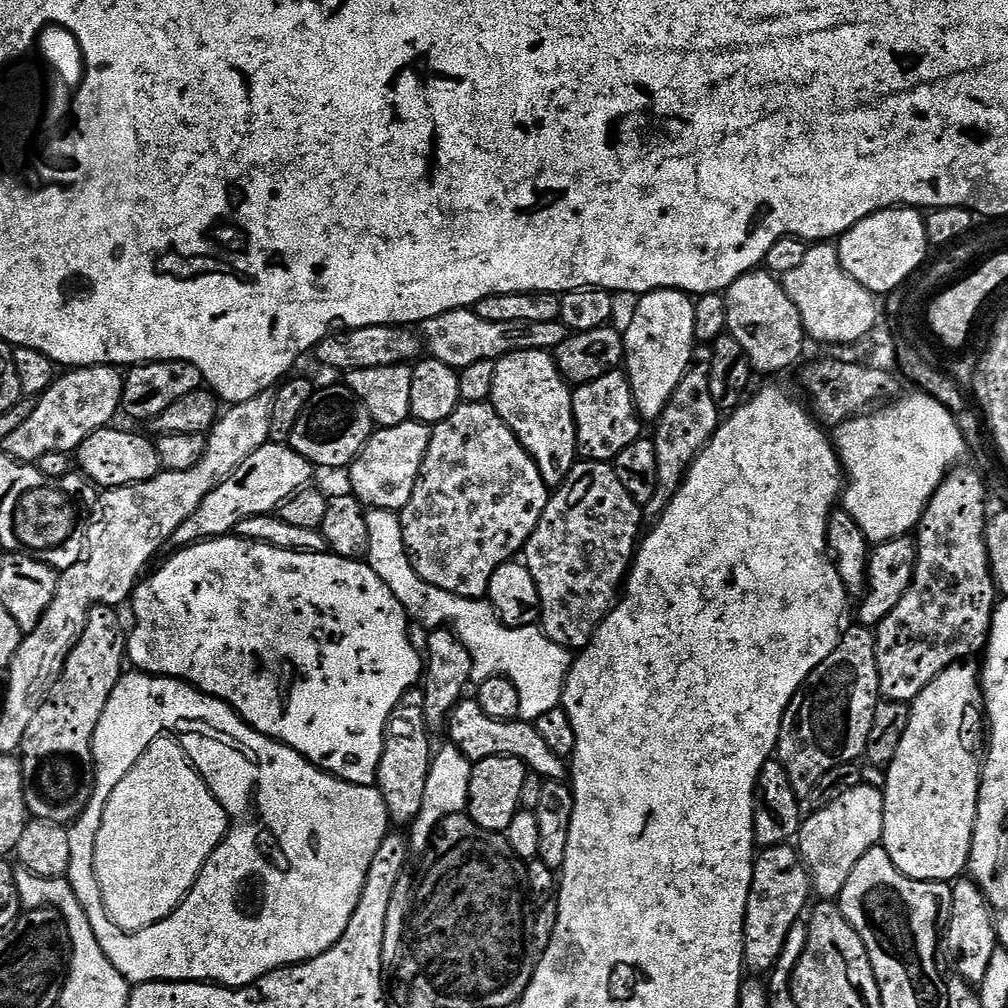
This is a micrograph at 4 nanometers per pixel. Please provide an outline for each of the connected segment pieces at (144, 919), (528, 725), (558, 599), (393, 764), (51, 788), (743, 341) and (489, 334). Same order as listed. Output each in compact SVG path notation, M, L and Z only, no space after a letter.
M160 740L160 744L156 744L156 748L145 750L142 758L138 758L138 762L130 770L130 774L126 774L126 778L122 778L122 782L118 782L118 786L114 786L114 794L110 794L110 802L104 811L102 826L98 832L97 846L94 850L94 870L97 874L98 884L101 886L102 898L105 900L105 908L109 918L122 930L131 933L142 931L143 928L148 928L151 924L157 924L160 920L166 919L171 912L176 911L185 896L188 895L188 891L196 884L200 871L206 866L210 854L214 854L214 850L223 842L224 837L220 832L224 830L226 815L227 812L216 801L215 794L209 788L209 781L197 772L195 765L188 768L188 764L184 764L184 756L180 756L180 748L176 748L176 744L168 744L168 740Z
M465 698L456 705L448 720L446 736L456 743L456 748L461 752L463 759L475 762L482 758L494 758L495 756L509 756L518 758L535 775L543 776L545 781L563 781L569 775L570 768L558 753L552 749L552 744L536 729L535 723L527 719L499 720L490 718L486 710L482 710L480 703L475 698Z
M585 459L576 463L564 483L551 493L534 534L522 549L522 556L540 591L542 630L556 644L569 650L587 648L600 623L612 611L642 536L640 512L641 505L636 504L626 486L622 486L615 467L602 460Z
M417 686L402 694L399 706L392 711L392 717L388 719L384 753L376 775L393 825L411 825L422 810L422 798L426 795L426 778L434 762L431 739L433 740L433 737L424 720L424 689Z
M97 606L92 609L91 614L88 616L88 625L82 634L82 638L74 646L74 650L68 655L68 661L64 663L64 672L60 675L52 691L44 700L44 705L38 710L38 714L34 714L34 722L30 722L30 730L26 730L24 735L24 742L22 745L22 763L24 765L24 783L26 785L25 794L28 802L29 813L37 820L49 820L55 824L63 824L68 826L76 821L79 816L87 810L88 803L92 797L92 788L96 784L96 766L92 759L92 739L96 733L98 722L102 718L102 710L106 710L106 702L110 698L110 694L114 690L114 686L120 680L120 677L125 675L126 657L128 654L128 636L126 635L126 624L120 621L120 616L115 607L112 606Z
M753 270L740 276L726 290L728 301L727 331L739 344L753 369L780 372L804 352L806 333L798 306L789 298L783 283L767 270Z
M456 308L446 314L438 314L434 318L424 321L422 325L422 340L426 345L426 352L433 360L446 362L446 366L462 369L474 366L474 362L483 360L501 360L511 352L522 350L542 350L552 352L563 340L568 339L569 329L559 320L550 322L486 322L475 312L467 308Z

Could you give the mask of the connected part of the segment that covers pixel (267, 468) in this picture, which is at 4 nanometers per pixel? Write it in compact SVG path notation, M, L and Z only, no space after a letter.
M287 443L263 444L242 462L236 472L206 496L198 510L174 532L171 543L187 546L198 544L201 540L215 540L217 536L235 533L236 527L248 518L273 515L291 496L297 496L303 488L313 483L312 472L314 465Z

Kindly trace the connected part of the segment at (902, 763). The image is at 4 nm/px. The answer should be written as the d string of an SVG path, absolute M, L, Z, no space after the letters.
M953 666L947 668L942 675L934 678L934 682L930 682L930 686L926 686L926 690L922 690L922 694L918 694L915 700L911 701L910 707L912 717L906 728L906 734L902 736L902 742L896 747L896 751L892 753L892 763L887 765L888 785L883 785L884 793L884 838L882 846L890 854L890 858L894 862L894 866L898 866L898 870L902 870L902 874L906 874L915 880L934 880L937 882L952 882L961 875L960 872L969 867L970 857L972 854L972 839L974 838L974 830L976 829L976 815L978 814L978 802L980 801L980 781L982 779L981 761L976 761L972 757L970 749L964 745L964 719L968 716L968 711L972 708L972 699L978 696L978 680L972 677L972 672L968 666Z

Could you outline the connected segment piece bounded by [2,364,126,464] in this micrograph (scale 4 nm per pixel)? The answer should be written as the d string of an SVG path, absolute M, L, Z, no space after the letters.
M94 364L90 368L72 368L65 372L68 372L65 376L64 373L57 375L55 382L48 387L47 392L35 401L36 409L5 438L2 451L6 455L21 460L24 464L36 464L42 458L42 454L75 453L80 444L86 442L86 438L90 438L90 434L109 427L115 421L112 419L118 414L121 415L126 376L119 367Z

